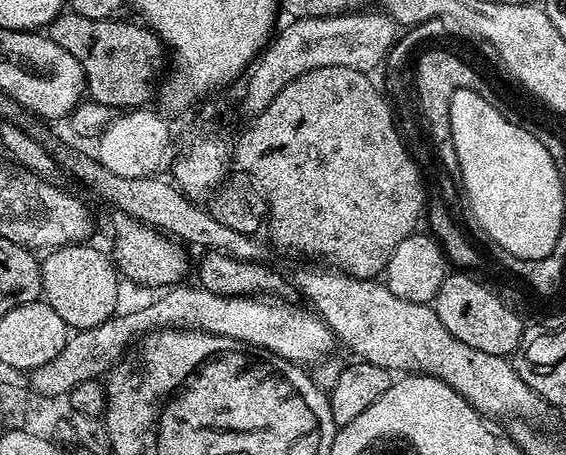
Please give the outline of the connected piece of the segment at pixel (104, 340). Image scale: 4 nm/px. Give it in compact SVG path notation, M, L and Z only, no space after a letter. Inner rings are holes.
M201 286L184 287L171 287L163 300L154 300L135 312L115 314L109 320L100 322L100 326L75 331L67 339L64 350L60 350L52 362L29 373L28 384L33 395L69 397L71 390L80 386L80 382L105 377L125 357L131 345L147 332L159 330L197 330L236 338L271 352L273 356L303 366L313 366L333 353L330 351L336 345L334 331L309 307L306 309L298 304L285 304L282 300L274 300L269 304L269 299L257 295L221 296Z

